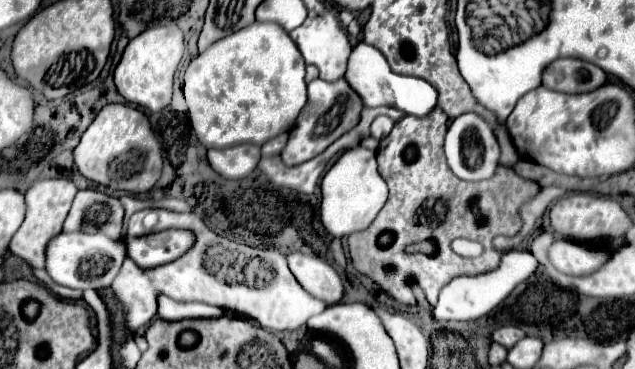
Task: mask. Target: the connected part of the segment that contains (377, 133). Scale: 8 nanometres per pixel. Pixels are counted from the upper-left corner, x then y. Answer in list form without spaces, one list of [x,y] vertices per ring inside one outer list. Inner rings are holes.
[[[376,117],[372,121],[372,125],[370,125],[370,135],[374,139],[382,139],[382,137],[386,137],[392,131],[392,127],[394,127],[394,123],[388,117]]]

